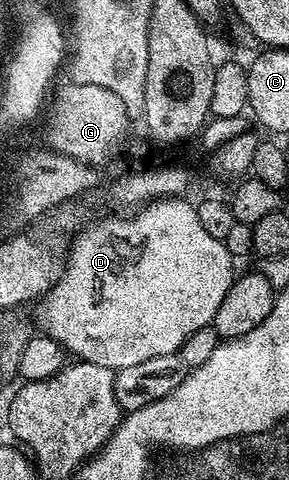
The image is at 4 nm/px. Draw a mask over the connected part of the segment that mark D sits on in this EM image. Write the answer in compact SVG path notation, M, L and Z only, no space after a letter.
M184 197L157 199L139 208L133 214L136 215L133 219L100 219L97 223L90 224L77 237L73 251L66 255L66 270L61 274L60 280L53 283L51 291L39 300L40 308L35 308L34 315L38 320L39 330L48 335L55 343L60 344L69 356L74 355L72 357L77 360L119 369L130 365L142 365L142 361L150 361L152 357L177 354L186 341L186 337L190 337L190 333L198 333L203 327L209 326L229 289L232 288L234 257L226 249L223 239L210 237L210 233L206 233L206 229L202 229L202 221L198 221L195 206L191 202L188 204L186 200L187 198Z

